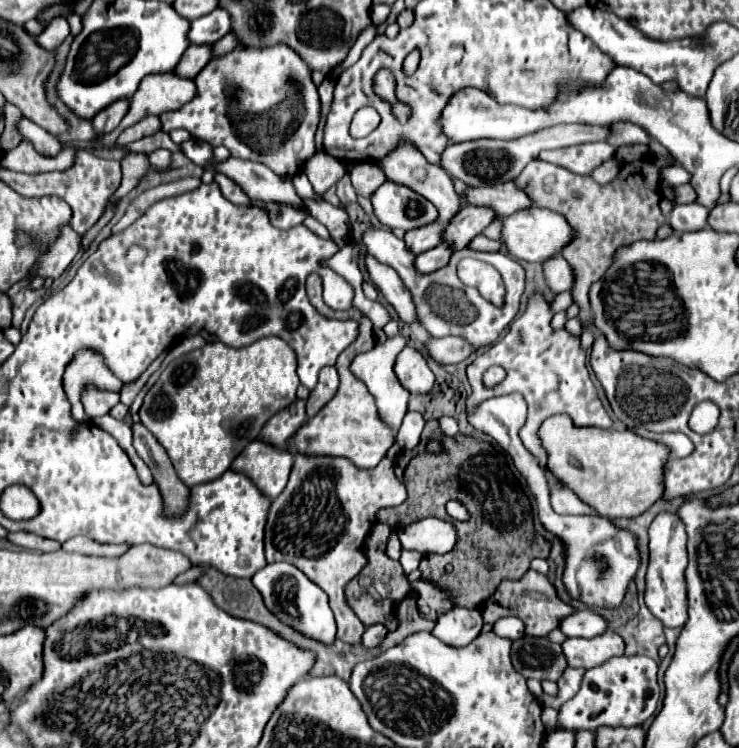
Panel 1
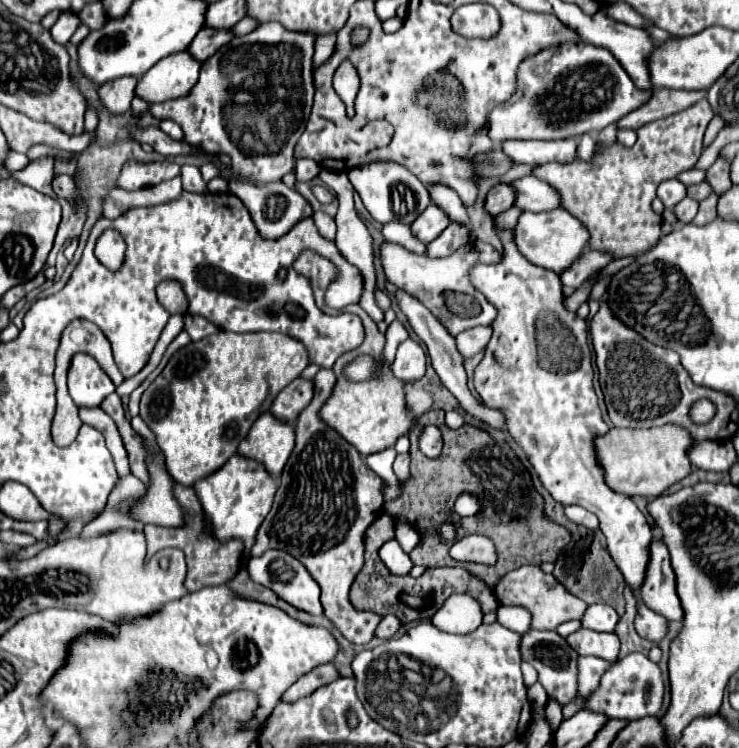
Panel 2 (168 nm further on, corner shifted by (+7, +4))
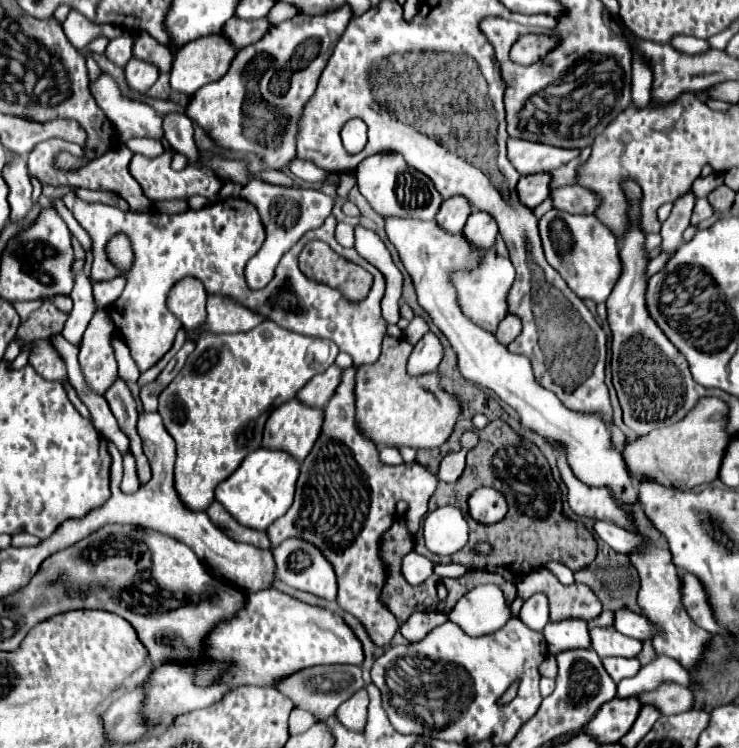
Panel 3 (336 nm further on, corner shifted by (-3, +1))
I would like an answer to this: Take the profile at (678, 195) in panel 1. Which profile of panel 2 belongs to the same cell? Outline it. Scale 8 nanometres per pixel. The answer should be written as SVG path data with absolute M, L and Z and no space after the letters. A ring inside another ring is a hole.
M701 182L701 184L695 184L695 186L689 186L687 188L687 196L689 198L695 198L697 202L705 200L709 194L713 194L713 188L709 182Z

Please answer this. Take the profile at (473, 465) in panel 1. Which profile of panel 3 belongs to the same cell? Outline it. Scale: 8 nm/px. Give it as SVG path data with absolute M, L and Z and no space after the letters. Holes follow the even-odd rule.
M461 417L455 423L451 437L441 447L417 451L417 463L427 467L431 473L437 473L439 461L447 455L447 451L461 449L461 435L465 431L477 431L479 443L467 453L467 467L465 467L463 475L457 479L457 483L453 483L453 485L439 483L437 491L429 499L429 513L443 505L453 505L453 507L461 509L461 513L465 515L465 519L469 523L469 543L461 551L457 551L449 557L433 555L431 551L427 551L425 543L421 549L415 549L415 551L419 555L431 559L433 563L459 563L469 569L487 569L487 571L505 575L513 583L519 583L527 573L543 567L549 561L559 561L565 567L569 567L571 571L579 571L581 567L589 565L597 553L597 543L595 543L591 531L587 531L583 523L571 521L563 515L561 491L551 475L547 459L531 441L519 437L505 421L495 419L495 421L489 421L483 429L475 429L469 419ZM477 487L493 487L505 495L509 511L503 517L503 521L499 521L495 525L481 525L469 517L467 499ZM479 541L491 543L493 553L489 553L485 557L471 553L471 547Z

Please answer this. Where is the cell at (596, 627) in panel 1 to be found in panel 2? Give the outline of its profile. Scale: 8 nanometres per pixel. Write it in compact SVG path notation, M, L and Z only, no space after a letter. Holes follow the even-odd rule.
M593 604L583 616L583 628L597 632L613 632L619 622L619 614L609 604Z

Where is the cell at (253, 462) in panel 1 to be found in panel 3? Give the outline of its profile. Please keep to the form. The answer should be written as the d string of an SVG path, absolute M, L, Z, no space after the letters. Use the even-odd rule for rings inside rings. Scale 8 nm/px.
M291 399L275 407L265 423L263 449L289 453L295 461L303 461L319 437L323 423L323 411L301 405Z

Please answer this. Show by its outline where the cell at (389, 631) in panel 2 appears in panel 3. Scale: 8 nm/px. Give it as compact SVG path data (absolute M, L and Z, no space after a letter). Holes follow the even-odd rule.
M431 611L431 613L413 613L401 627L401 635L409 641L409 643L415 643L415 641L421 641L431 629L443 625L447 621L447 615L445 613L439 613L439 611Z

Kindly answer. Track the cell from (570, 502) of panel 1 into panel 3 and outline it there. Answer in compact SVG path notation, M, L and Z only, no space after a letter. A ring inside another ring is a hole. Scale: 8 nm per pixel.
M595 521L593 529L609 547L613 547L619 553L629 553L629 551L633 551L635 547L641 545L641 539L635 533L629 533L629 531L621 529L621 527L617 527L615 523Z

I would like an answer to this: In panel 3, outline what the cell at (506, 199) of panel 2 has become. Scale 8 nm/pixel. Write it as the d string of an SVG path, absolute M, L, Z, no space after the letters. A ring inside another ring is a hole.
M535 173L521 177L517 183L517 195L519 201L529 209L543 203L549 197L549 173Z

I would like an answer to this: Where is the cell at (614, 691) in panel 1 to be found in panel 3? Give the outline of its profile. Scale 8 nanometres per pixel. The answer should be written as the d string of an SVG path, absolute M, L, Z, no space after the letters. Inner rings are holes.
M663 681L657 689L635 695L641 705L653 705L663 715L677 715L693 707L693 693L679 683Z

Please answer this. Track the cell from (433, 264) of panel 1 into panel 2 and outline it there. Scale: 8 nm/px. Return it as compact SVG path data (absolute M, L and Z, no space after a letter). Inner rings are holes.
M451 222L439 238L435 238L429 246L427 246L427 254L431 258L443 258L453 254L455 250L459 250L461 246L465 246L465 242L471 242L471 234L467 226L461 226L457 222Z

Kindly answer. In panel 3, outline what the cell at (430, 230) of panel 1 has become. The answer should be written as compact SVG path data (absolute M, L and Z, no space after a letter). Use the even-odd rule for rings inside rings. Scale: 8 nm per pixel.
M451 197L441 203L441 209L439 209L435 221L443 231L457 235L463 231L463 225L469 215L471 215L471 205L467 205L467 199L465 197Z

